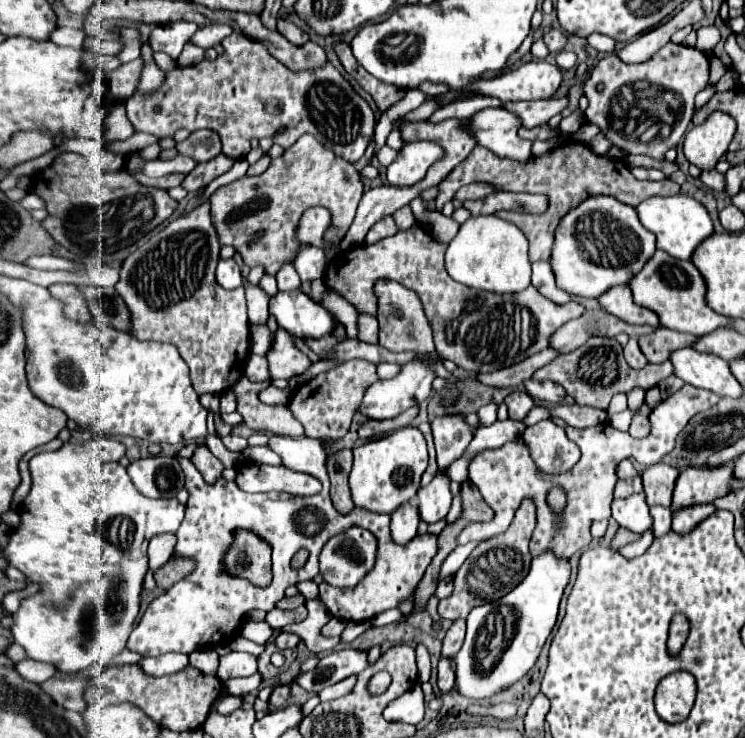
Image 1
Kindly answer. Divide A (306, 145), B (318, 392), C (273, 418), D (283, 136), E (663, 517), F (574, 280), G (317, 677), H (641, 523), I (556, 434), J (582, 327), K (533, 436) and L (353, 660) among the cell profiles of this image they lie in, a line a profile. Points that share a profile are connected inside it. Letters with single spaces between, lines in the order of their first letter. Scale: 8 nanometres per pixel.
A
B
C
D
E
F
G L
H
I K
J

